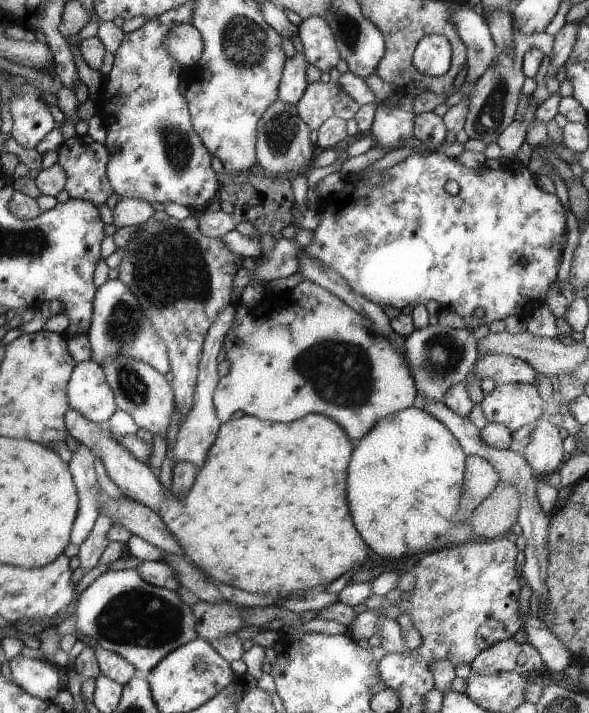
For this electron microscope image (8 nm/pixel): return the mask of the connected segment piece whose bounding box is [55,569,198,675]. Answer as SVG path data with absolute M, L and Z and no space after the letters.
M136 569L105 571L82 592L75 605L76 610L74 610L74 616L66 618L66 620L63 620L60 624L55 626L58 634L60 634L61 637L63 637L65 634L73 634L75 637L84 635L96 640L97 644L104 648L104 650L120 654L122 658L125 658L128 662L130 662L130 664L136 668L139 675L145 675L149 673L150 670L152 670L167 654L170 654L170 652L176 650L176 648L179 646L182 646L183 644L186 644L187 642L190 642L191 640L194 640L196 637L198 637L196 632L196 618L194 618L192 606L188 606L188 604L186 604L186 602L184 602L184 600L178 596L178 592L162 587L156 587L152 584L148 584L148 582L144 582L140 572L138 572Z

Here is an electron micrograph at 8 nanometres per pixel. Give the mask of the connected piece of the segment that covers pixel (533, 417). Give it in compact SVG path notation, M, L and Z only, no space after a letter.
M533 383L495 385L492 394L480 403L489 423L504 422L518 430L521 426L538 421L546 408L546 402Z

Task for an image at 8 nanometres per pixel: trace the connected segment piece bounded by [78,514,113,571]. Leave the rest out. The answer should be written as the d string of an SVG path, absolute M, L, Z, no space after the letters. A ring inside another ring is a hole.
M100 514L94 523L88 538L82 542L79 548L78 560L82 570L92 570L99 564L100 556L108 546L107 533L113 525L112 520L104 514Z

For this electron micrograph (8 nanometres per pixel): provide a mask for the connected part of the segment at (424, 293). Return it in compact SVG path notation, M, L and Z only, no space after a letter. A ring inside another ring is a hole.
M436 152L433 154L410 154L406 160L398 162L396 166L392 166L388 170L382 170L382 172L376 172L368 178L363 178L362 174L345 176L344 190L336 196L329 197L318 206L320 226L314 229L312 242L304 250L306 256L322 262L324 266L328 266L332 270L336 270L354 292L358 292L364 298L376 302L383 309L386 306L394 306L401 311L406 306L412 306L414 309L418 304L426 305L430 300L436 300L441 310L462 316L465 328L471 331L478 326L489 325L493 320L502 320L508 318L508 316L519 316L526 320L547 301L548 290L558 276L558 264L560 264L562 250L564 250L564 244L566 244L566 214L564 214L564 208L562 208L556 193L546 194L538 186L538 176L521 162L513 161L508 166L498 168L498 170L486 166L477 168L477 170L474 169L464 168L444 153ZM448 180L458 182L458 194L450 195L446 192ZM476 308L483 308L484 314L482 317L473 316Z

